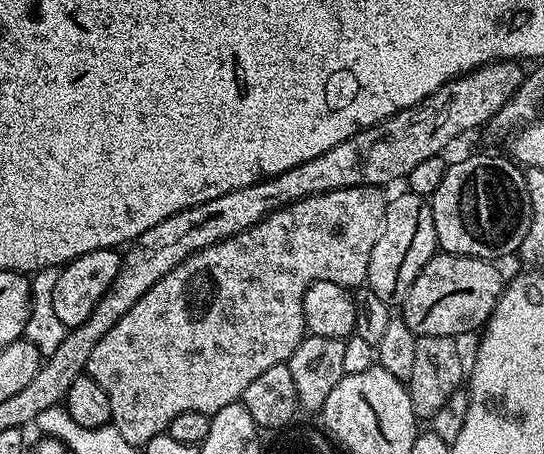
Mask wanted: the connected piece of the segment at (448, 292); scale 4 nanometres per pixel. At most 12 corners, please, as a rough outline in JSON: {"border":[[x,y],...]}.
{"border":[[438,253],[403,304],[407,329],[480,332],[505,290],[496,262]]}

